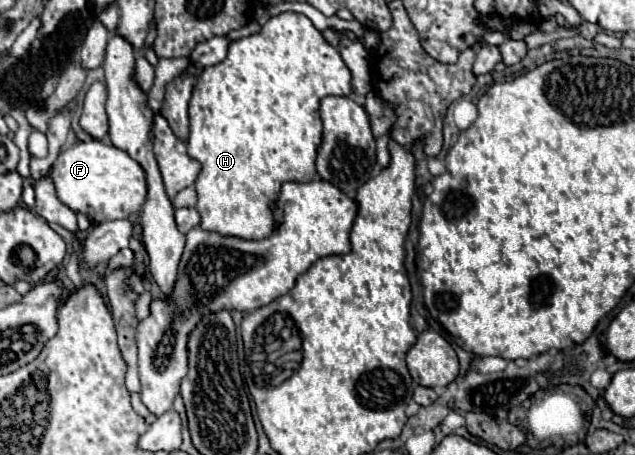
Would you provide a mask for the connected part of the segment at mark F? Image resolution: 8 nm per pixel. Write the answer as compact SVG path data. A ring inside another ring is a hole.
M98 139L90 143L76 143L74 147L60 151L56 163L50 171L56 197L68 205L72 211L84 213L90 221L112 221L128 219L132 213L140 211L146 197L146 177L142 167L128 157L128 153L106 145Z

